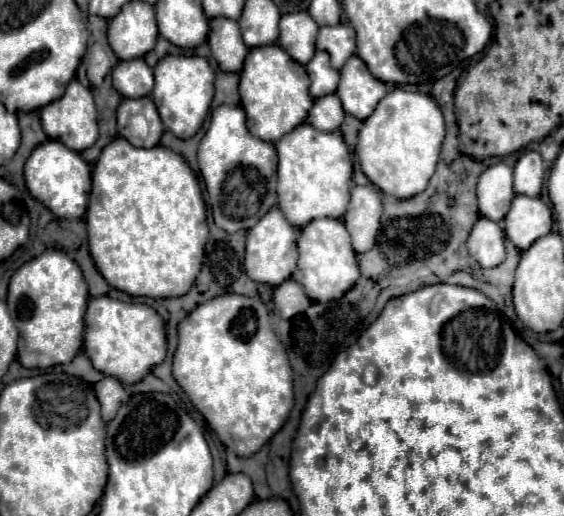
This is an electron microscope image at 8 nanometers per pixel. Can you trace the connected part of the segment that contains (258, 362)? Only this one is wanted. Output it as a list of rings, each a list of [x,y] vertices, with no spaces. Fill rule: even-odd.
[[[224,294],[196,306],[188,318],[178,326],[178,348],[174,354],[172,374],[182,390],[188,394],[196,410],[206,418],[210,428],[218,434],[228,450],[236,450],[236,456],[250,458],[256,454],[286,422],[294,404],[292,392],[292,368],[288,364],[286,350],[274,334],[268,318],[268,310],[262,302],[240,294]]]

